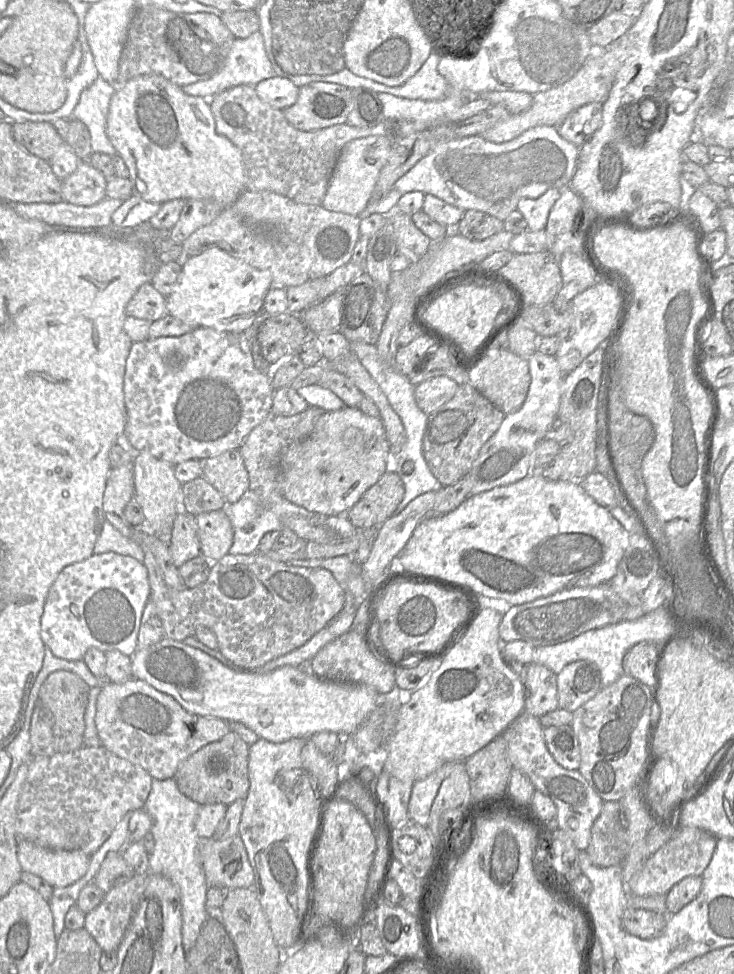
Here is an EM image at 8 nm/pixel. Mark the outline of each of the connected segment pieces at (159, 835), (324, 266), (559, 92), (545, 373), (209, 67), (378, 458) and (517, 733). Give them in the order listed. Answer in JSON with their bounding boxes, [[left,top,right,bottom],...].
[[143,778,209,958],[181,190,361,288],[480,34,627,143],[464,351,563,496],[116,7,236,87],[280,406,393,516],[502,711,604,851]]

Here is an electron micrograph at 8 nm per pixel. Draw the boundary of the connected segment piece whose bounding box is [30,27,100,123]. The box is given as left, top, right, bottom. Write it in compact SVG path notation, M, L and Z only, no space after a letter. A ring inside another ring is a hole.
M79 27L78 41L81 44L82 59L77 72L68 79L67 98L64 104L53 112L30 112L31 114L41 114L36 115L32 121L52 123L58 118L72 117L73 110L79 101L81 93L100 77L91 49L85 41L85 36L84 27Z

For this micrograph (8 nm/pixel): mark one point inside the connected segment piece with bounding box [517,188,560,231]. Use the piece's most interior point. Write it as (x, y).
(535, 211)

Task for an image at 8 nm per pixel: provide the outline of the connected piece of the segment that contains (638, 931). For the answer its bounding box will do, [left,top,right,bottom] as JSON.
[622,908,668,940]

